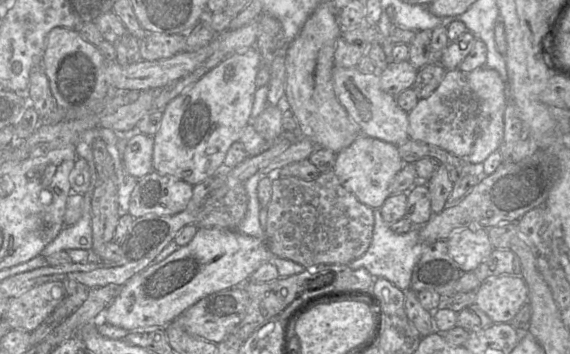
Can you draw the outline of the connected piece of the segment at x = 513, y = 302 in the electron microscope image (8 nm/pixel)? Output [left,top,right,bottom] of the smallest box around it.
[475,275,528,323]

